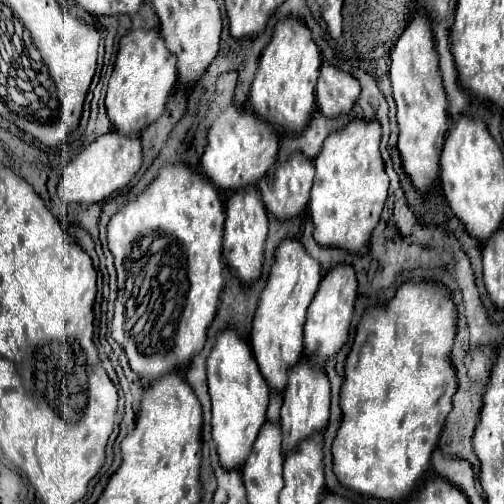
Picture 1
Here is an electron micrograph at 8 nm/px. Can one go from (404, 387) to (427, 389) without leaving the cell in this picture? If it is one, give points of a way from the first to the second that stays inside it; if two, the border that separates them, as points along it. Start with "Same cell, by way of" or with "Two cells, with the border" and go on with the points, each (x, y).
Same cell, by way of (416, 388)

